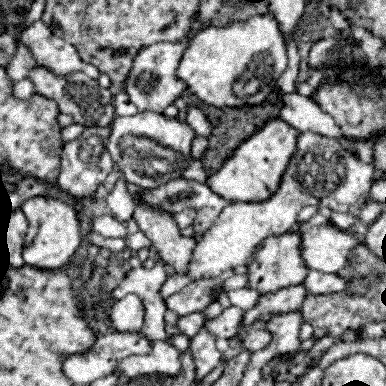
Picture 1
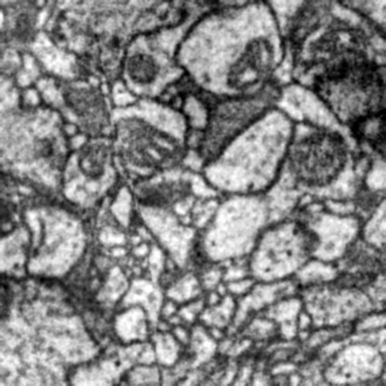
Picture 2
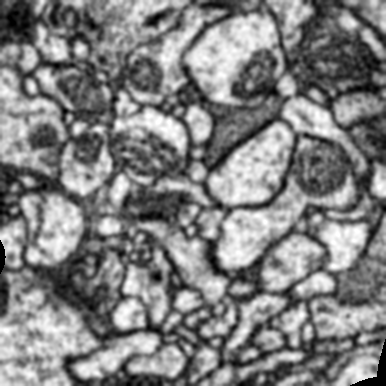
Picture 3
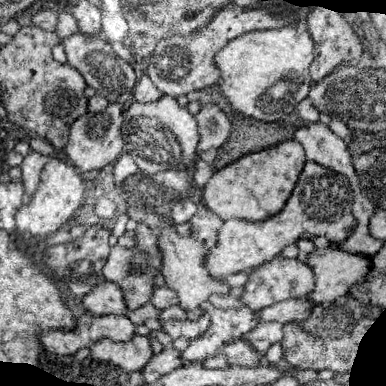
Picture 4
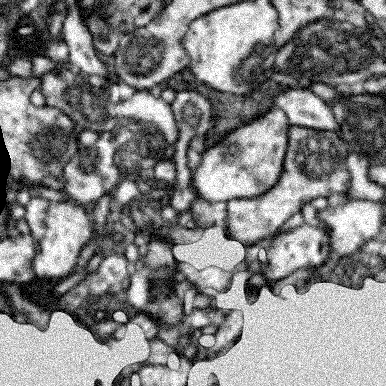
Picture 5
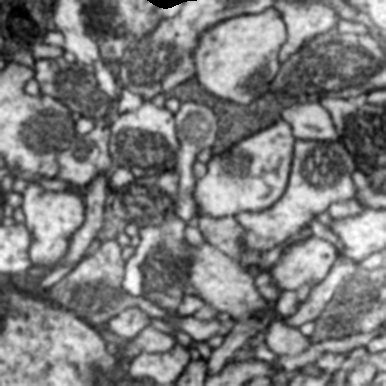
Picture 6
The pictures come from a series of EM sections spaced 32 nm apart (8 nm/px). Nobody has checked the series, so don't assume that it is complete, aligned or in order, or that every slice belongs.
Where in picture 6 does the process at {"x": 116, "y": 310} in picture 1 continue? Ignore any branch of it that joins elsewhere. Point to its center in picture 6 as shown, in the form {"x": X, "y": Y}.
{"x": 129, "y": 325}

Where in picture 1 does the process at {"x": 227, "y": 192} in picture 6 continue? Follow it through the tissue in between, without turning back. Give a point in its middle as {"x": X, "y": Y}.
{"x": 253, "y": 174}

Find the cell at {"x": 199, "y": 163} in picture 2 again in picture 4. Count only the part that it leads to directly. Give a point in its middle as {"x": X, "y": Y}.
{"x": 203, "y": 173}

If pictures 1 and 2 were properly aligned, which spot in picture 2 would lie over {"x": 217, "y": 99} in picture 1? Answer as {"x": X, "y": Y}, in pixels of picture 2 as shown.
{"x": 214, "y": 88}

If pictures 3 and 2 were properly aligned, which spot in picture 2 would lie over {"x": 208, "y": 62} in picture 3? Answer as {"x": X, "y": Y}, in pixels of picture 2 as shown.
{"x": 205, "y": 51}

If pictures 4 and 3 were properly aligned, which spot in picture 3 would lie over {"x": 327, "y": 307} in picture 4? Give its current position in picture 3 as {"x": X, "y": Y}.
{"x": 348, "y": 275}

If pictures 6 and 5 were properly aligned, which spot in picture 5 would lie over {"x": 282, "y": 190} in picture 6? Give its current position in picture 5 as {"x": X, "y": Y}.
{"x": 277, "y": 178}

